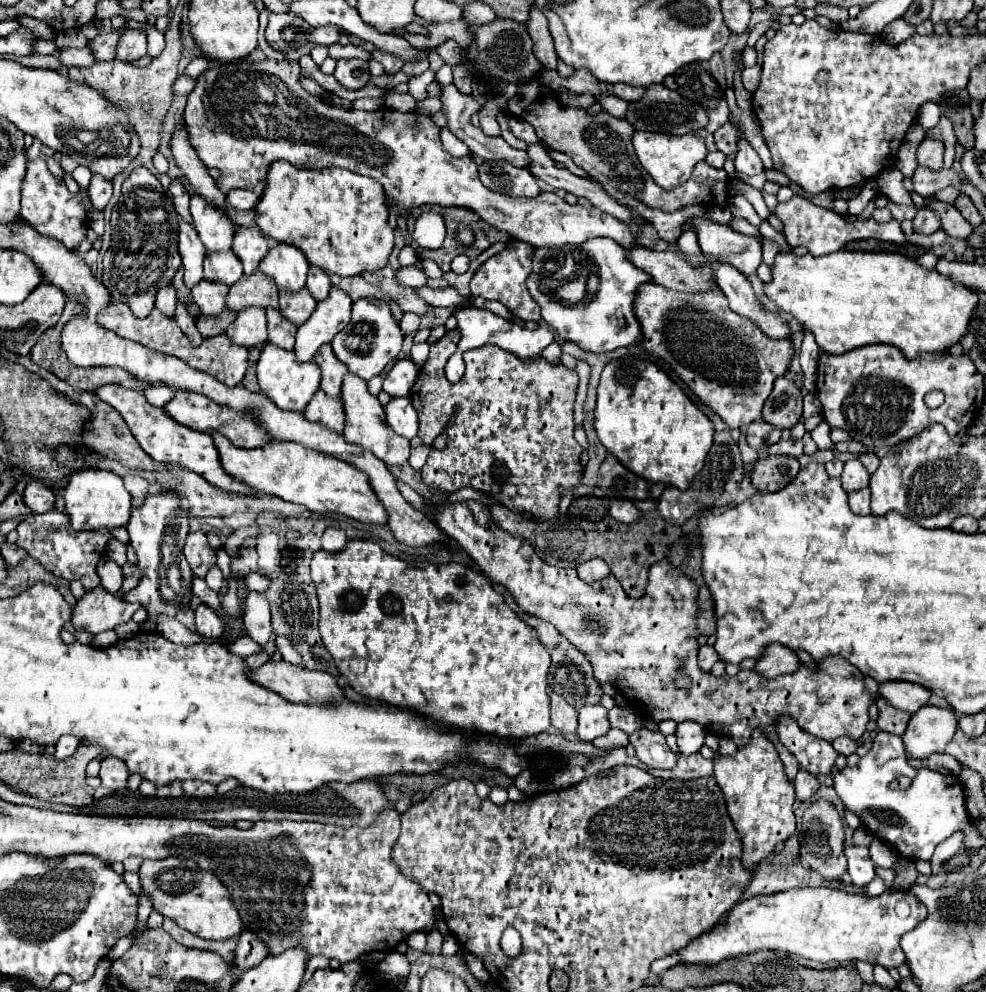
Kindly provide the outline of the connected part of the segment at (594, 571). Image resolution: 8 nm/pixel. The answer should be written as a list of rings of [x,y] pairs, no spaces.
[[[593,558],[593,560],[579,564],[577,574],[583,582],[599,582],[599,580],[607,578],[611,574],[611,570],[609,570],[607,562],[603,562],[601,558]]]

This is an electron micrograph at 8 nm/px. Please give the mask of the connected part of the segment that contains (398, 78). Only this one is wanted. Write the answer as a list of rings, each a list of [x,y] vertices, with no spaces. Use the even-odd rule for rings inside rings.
[[[401,70],[393,75],[387,75],[385,73],[380,77],[370,77],[369,83],[379,87],[389,86],[395,88],[400,83],[408,82],[409,79],[410,77]]]

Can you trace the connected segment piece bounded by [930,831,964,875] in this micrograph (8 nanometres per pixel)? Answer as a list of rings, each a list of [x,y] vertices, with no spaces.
[[[958,831],[936,846],[934,854],[930,860],[933,875],[939,873],[944,861],[949,860],[961,850],[963,840],[963,832]]]

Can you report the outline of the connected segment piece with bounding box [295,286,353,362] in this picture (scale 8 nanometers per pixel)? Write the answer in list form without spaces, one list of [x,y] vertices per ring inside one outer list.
[[[331,288],[327,302],[319,302],[311,318],[297,328],[295,356],[299,362],[311,362],[315,352],[349,324],[351,304],[351,298],[343,290]]]

